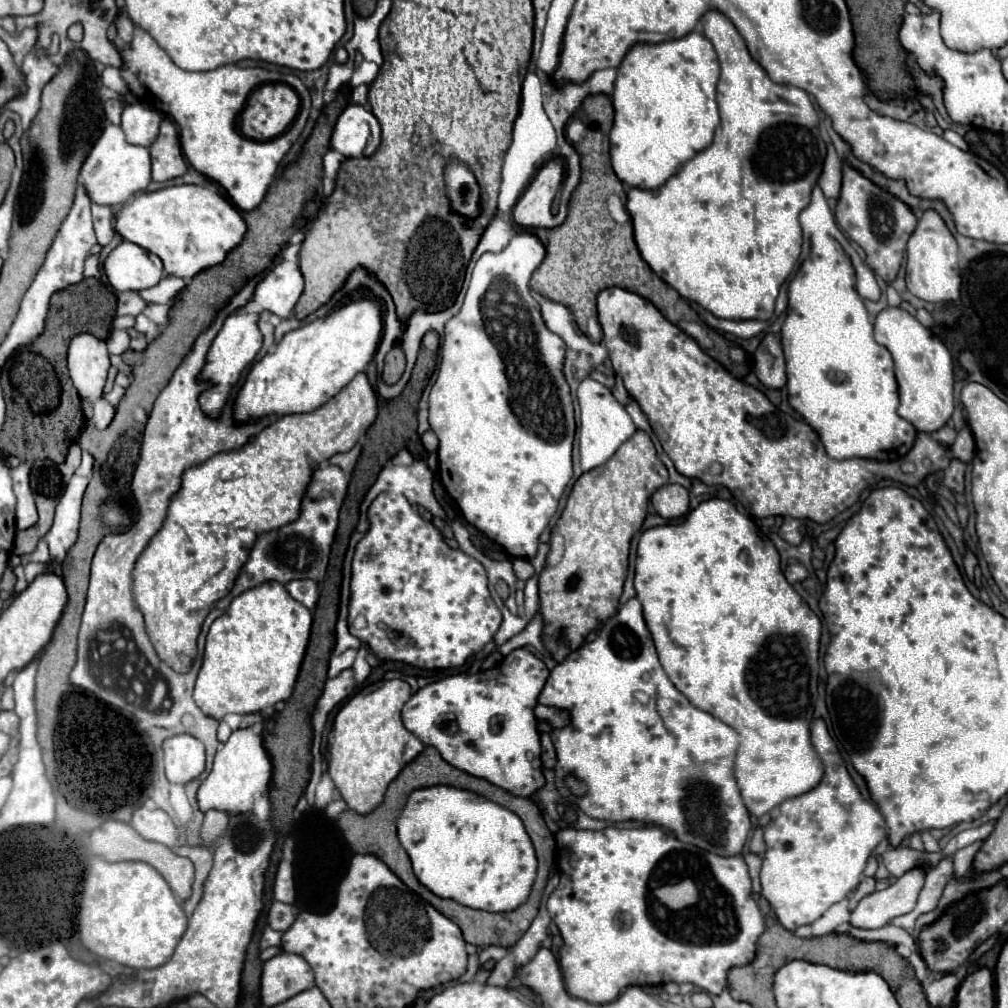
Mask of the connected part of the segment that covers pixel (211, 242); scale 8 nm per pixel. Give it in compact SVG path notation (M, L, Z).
M173 185L153 193L139 193L133 197L131 203L123 205L115 213L115 231L125 239L131 241L149 253L157 255L163 261L165 275L175 275L181 279L193 279L201 269L209 269L225 259L225 255L237 247L245 235L245 221L239 211L219 193L209 191L201 185Z

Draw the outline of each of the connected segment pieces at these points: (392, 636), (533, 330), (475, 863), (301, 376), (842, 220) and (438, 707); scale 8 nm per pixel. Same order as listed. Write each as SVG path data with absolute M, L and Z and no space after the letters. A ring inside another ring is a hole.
M383 491L369 507L369 531L357 543L351 563L349 631L363 641L379 659L403 661L419 669L461 667L473 653L481 651L501 625L501 611L491 599L483 565L459 549L451 549L441 531L421 519L405 495ZM355 617L363 623L355 625Z
M531 233L515 235L511 239L511 243L501 253L483 253L479 257L479 261L473 269L473 275L471 275L471 285L467 289L465 303L463 303L461 311L445 325L445 337L443 337L443 347L441 347L441 369L439 369L437 381L435 381L431 395L429 395L429 425L431 425L431 431L439 439L439 449L437 449L439 477L443 481L445 489L455 499L455 503L459 505L459 509L469 525L477 527L489 539L497 541L501 547L505 547L505 551L509 555L521 557L521 559L533 559L537 555L539 535L547 527L549 519L555 515L559 499L573 477L571 451L573 451L573 439L575 439L575 415L573 415L571 391L569 391L569 385L563 377L565 341L547 329L547 325L541 317L541 311L539 311L539 303L533 299L533 295L529 291L531 273L541 265L543 257L545 257L545 247Z
M445 785L417 789L409 795L401 817L397 819L397 836L411 859L415 877L437 897L453 899L471 909L505 913L525 903L531 893L531 885L537 875L537 857L521 819L481 795L459 793Z
M371 297L353 299L333 313L289 331L277 343L277 351L267 353L249 371L233 407L235 421L247 423L269 413L309 413L325 405L373 359L379 333L383 333L383 305Z
M843 165L843 187L841 197L837 201L835 217L841 229L865 251L865 265L885 283L891 283L899 273L903 249L917 225L917 219L911 209L897 197L889 195L887 191L881 191L877 185L873 185L869 179L865 179L851 167Z
M515 649L515 651L511 651L511 653L507 655L505 661L509 661L509 664L503 661L498 667L501 672L499 679L492 677L488 678L487 672L479 672L474 675L459 673L459 675L445 677L445 679L441 679L441 681L435 681L435 683L427 685L427 687L419 689L419 691L417 691L417 693L405 703L405 707L403 707L401 711L401 717L403 725L407 727L411 733L415 733L425 745L435 747L435 749L441 753L441 757L443 757L445 761L451 761L451 763L453 763L453 767L457 767L457 769L461 769L461 771L465 771L465 773L471 773L471 775L475 775L475 777L487 779L489 783L493 783L493 785L497 785L497 787L501 787L501 789L507 789L507 791L513 793L513 795L529 797L531 793L535 793L539 787L545 785L545 777L543 777L543 773L541 773L541 757L539 757L539 755L541 755L541 743L539 743L537 721L535 721L533 709L535 709L535 705L537 705L537 697L539 697L539 693L541 693L541 689L543 689L543 685L545 685L545 681L547 681L547 677L549 677L549 669L545 667L545 663L543 663L541 659L537 659L537 657L535 657L531 651L527 651L527 649ZM537 773L541 773L541 783L535 781Z

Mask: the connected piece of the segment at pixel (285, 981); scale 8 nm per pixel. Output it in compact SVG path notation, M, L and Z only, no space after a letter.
M279 953L265 961L261 975L261 1003L265 1007L279 1005L289 997L311 989L315 975L307 961L295 953Z

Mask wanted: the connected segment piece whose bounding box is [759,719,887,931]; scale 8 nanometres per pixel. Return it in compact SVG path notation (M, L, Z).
M815 719L811 723L811 743L815 745L815 751L819 753L825 775L821 783L811 789L809 793L803 793L799 797L783 801L779 805L779 815L771 819L771 823L763 829L767 851L763 855L763 867L759 873L761 879L761 895L769 901L771 909L775 911L779 923L787 931L795 931L801 925L811 925L815 919L819 919L833 903L843 901L861 881L863 869L867 865L867 859L873 855L873 849L885 839L885 819L877 811L877 807L869 801L865 801L855 787L853 779L849 777L845 763L829 737L827 725L823 719Z

